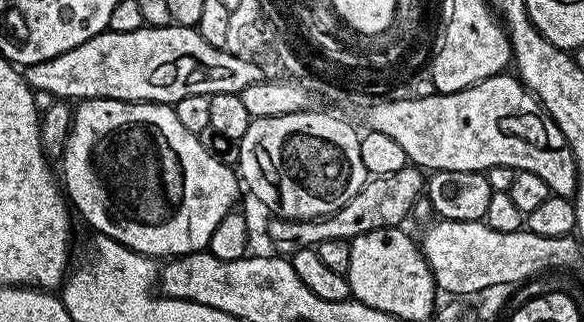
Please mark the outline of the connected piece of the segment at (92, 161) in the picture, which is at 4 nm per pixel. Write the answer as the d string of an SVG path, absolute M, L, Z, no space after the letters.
M105 97L81 100L72 115L72 130L62 164L63 188L74 202L75 212L84 216L85 223L93 225L99 236L114 239L153 259L175 259L207 250L214 229L228 212L237 208L236 200L242 194L237 170L214 159L207 144L197 134L182 127L175 108L168 103L119 101Z

